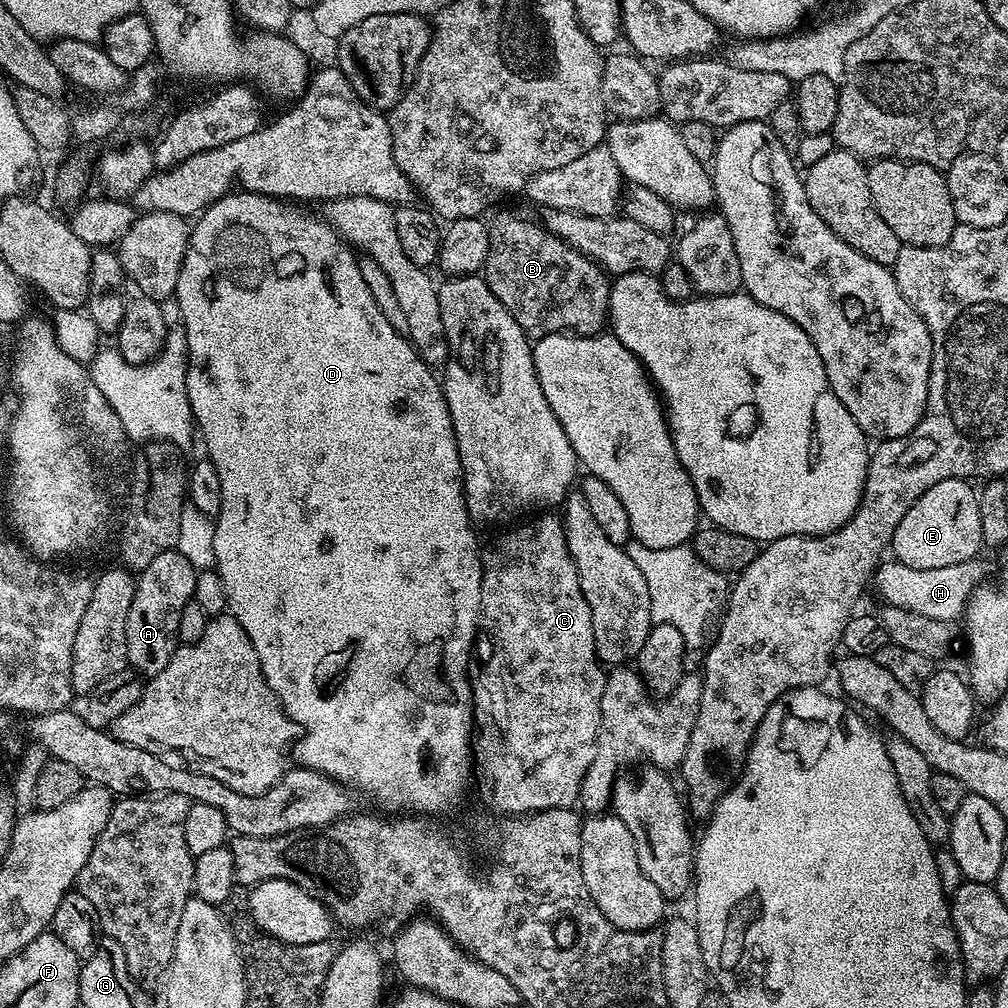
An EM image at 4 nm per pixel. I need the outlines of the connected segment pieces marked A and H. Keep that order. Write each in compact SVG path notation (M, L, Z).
M175 550L158 554L150 566L146 566L136 576L134 602L130 602L130 618L126 618L126 654L129 665L139 672L141 677L151 678L166 667L166 662L176 652L178 647L178 618L182 618L182 610L193 603L196 594L196 573L198 569Z
M983 559L958 562L958 566L941 566L938 570L914 570L914 566L906 566L899 562L881 563L874 573L874 588L885 601L885 605L902 610L910 610L914 614L922 614L926 618L959 621L968 606L968 600L977 588L985 583Z

